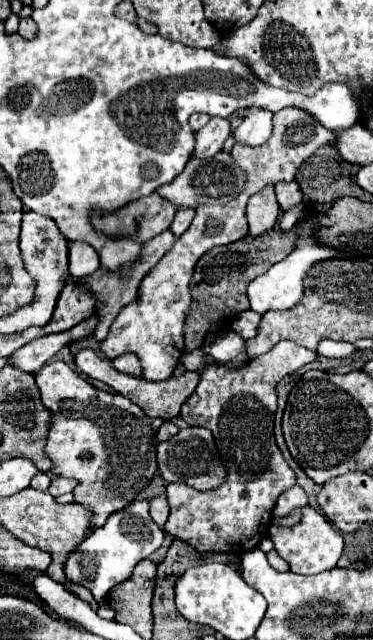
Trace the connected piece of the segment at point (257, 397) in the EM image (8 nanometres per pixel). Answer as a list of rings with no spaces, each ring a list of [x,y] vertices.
[[[278,342],[270,352],[250,360],[244,370],[224,370],[222,364],[208,360],[208,366],[200,374],[200,384],[194,394],[184,402],[180,416],[190,426],[204,426],[214,434],[218,452],[226,468],[226,480],[214,490],[201,492],[188,484],[168,484],[166,496],[170,506],[170,516],[164,526],[168,534],[192,544],[198,552],[234,552],[238,556],[254,550],[266,536],[272,518],[272,508],[276,506],[282,492],[296,484],[296,474],[286,464],[280,448],[274,440],[274,412],[276,412],[276,384],[282,376],[292,374],[300,366],[312,362],[318,354],[302,348],[294,342]]]

